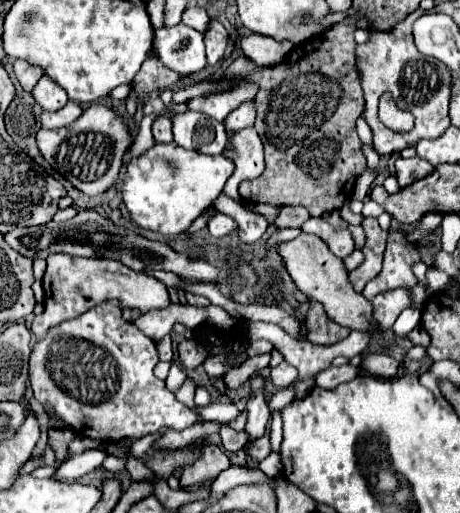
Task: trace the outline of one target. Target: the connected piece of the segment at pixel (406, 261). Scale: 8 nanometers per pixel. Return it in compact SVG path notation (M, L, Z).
M400 228L390 230L382 272L366 284L362 296L366 300L372 300L376 294L384 294L386 290L396 290L398 286L414 286L418 278L414 276L412 266L418 262L420 262L420 248L418 244L408 240L408 232Z

